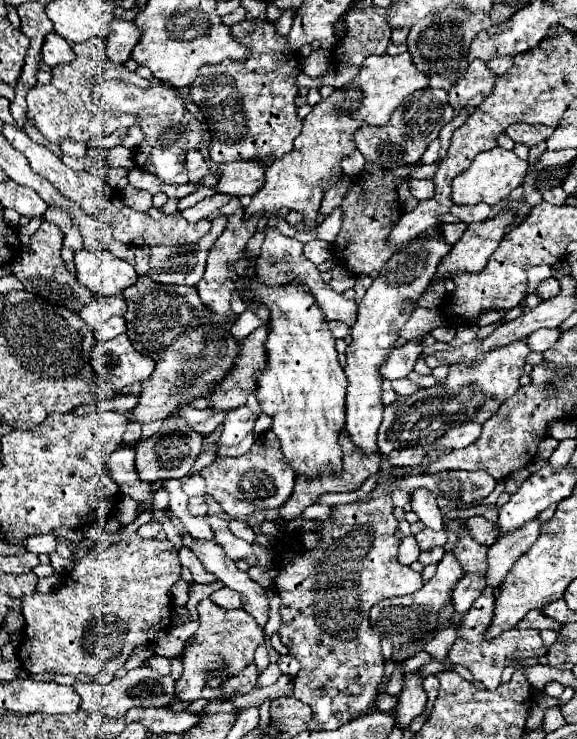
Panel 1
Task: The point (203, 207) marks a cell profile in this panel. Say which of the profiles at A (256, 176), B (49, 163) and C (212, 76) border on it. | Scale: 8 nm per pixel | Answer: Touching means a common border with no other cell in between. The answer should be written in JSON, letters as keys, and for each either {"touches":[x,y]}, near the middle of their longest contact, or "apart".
{"A":{"touches":[225,192]},"B":{"touches":[191,221]},"C":"apart"}

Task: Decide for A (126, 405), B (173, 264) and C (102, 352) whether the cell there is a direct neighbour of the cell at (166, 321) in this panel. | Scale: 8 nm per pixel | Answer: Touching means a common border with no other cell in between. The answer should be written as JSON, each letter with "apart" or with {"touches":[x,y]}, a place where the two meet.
{"A":{"touches":[134,406]},"B":{"touches":[169,283]},"C":{"touches":[142,353]}}

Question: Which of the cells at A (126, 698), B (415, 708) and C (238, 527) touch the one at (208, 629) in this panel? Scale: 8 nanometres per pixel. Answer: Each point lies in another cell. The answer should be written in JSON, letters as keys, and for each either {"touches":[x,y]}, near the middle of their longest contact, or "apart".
{"A":{"touches":[174,692]},"B":"apart","C":"apart"}

